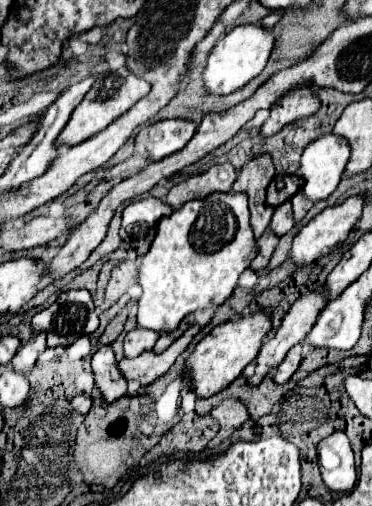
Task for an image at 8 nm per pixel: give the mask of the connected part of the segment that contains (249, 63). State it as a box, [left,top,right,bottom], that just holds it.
[205,24,275,94]

